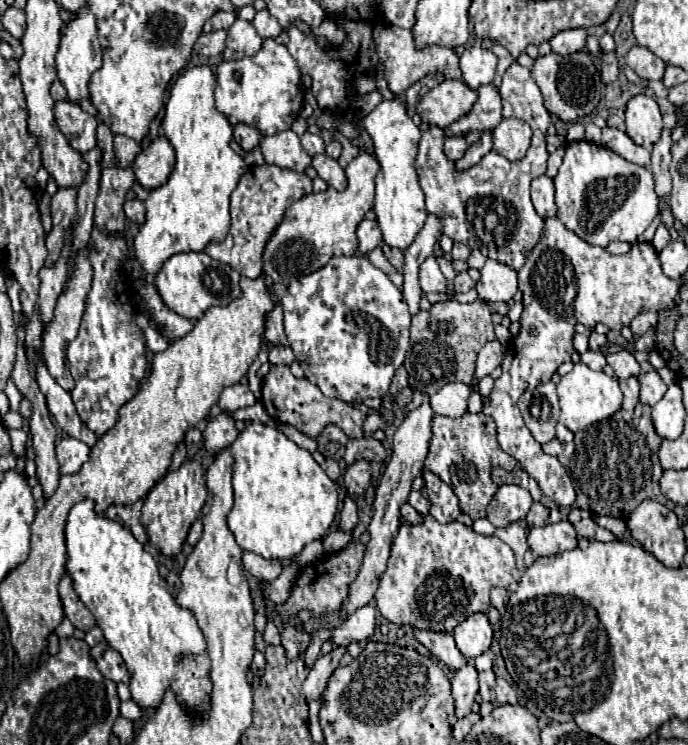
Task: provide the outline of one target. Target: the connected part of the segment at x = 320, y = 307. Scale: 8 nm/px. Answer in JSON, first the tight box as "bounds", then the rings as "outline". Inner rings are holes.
{"bounds":[282,256,412,404],"outline":[[[334,256],[320,270],[292,280],[286,290],[286,296],[282,298],[282,308],[288,344],[292,346],[306,378],[316,384],[322,394],[354,404],[364,402],[366,398],[382,398],[388,392],[394,372],[404,362],[406,350],[410,346],[412,316],[402,296],[402,290],[396,288],[390,278],[382,270],[378,270],[366,256]],[[388,340],[390,350],[396,352],[374,352],[378,348],[388,346]]]}

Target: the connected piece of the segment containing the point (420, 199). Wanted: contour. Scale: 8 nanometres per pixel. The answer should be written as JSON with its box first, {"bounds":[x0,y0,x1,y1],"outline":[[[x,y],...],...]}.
{"bounds":[364,96,428,250],"outline":[[[396,96],[392,100],[382,100],[364,118],[364,130],[370,134],[374,142],[374,156],[380,164],[380,170],[376,176],[376,198],[374,198],[376,220],[382,230],[384,242],[392,248],[404,250],[408,248],[408,244],[412,244],[412,240],[416,238],[416,232],[420,232],[428,216],[424,208],[424,192],[418,184],[418,176],[414,168],[422,132],[408,116],[406,100],[402,96]]]}

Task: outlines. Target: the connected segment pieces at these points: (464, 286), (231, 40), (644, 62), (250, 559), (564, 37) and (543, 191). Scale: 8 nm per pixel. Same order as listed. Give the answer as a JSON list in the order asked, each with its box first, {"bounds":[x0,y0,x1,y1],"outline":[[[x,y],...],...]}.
[{"bounds":[454,272,474,292],"outline":[[[458,272],[454,278],[454,292],[468,292],[474,288],[474,280],[468,276],[468,272]]]},{"bounds":[224,20,262,60],"outline":[[[236,20],[228,30],[224,60],[242,60],[246,56],[254,56],[262,46],[262,38],[246,20]]]},{"bounds":[626,46,666,80],"outline":[[[632,46],[626,54],[626,66],[646,80],[662,80],[666,64],[644,46]]]},{"bounds":[242,552,282,580],"outline":[[[244,552],[242,554],[242,566],[244,570],[248,570],[252,576],[256,576],[258,580],[276,580],[282,572],[282,564],[278,560],[266,560],[254,552]]]},{"bounds":[550,28,588,56],"outline":[[[584,28],[562,30],[550,38],[550,48],[554,54],[568,56],[568,54],[580,52],[586,46],[586,36],[588,36],[588,32]]]},{"bounds":[532,176,556,218],"outline":[[[540,176],[532,180],[532,202],[536,212],[542,218],[556,216],[556,204],[554,204],[554,182],[548,176]]]}]

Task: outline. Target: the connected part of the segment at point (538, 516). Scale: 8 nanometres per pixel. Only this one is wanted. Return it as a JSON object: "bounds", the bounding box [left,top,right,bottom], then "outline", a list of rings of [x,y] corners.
{"bounds":[526,502,548,526],"outline":[[[534,502],[528,516],[526,516],[526,524],[532,526],[546,526],[548,524],[548,508],[542,506],[540,502]]]}

